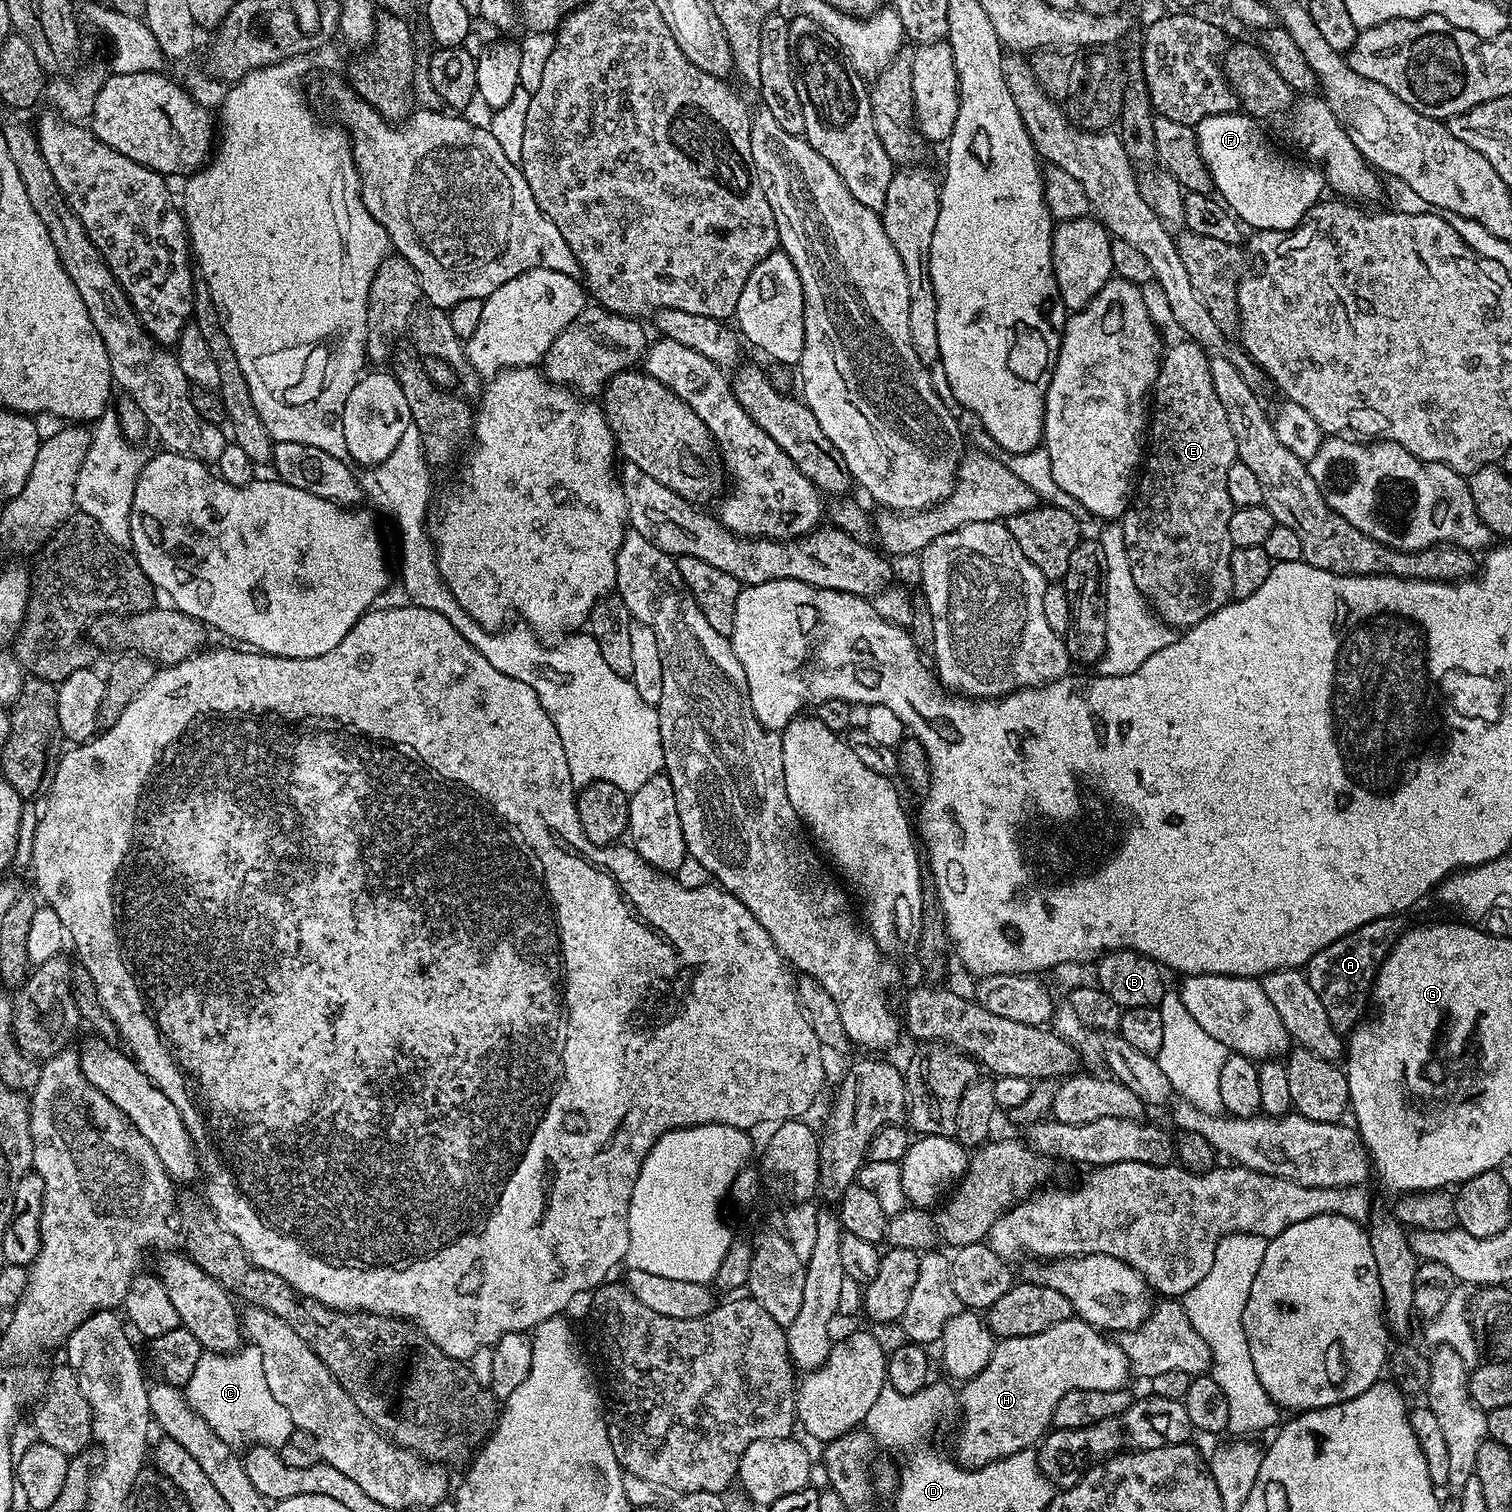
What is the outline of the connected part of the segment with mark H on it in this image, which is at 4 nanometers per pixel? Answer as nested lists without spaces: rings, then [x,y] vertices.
[[[1079,1318],[1058,1322],[1058,1326],[1042,1330],[1042,1334],[1001,1339],[995,1345],[988,1365],[975,1377],[964,1381],[967,1387],[964,1405],[968,1423],[960,1440],[961,1459],[967,1464],[978,1464],[982,1467],[1010,1454],[1031,1449],[1039,1445],[1052,1428],[1054,1410],[1066,1394],[1082,1390],[1123,1389],[1128,1376],[1130,1377],[1130,1365],[1119,1343],[1105,1335],[1101,1329],[1093,1328]]]

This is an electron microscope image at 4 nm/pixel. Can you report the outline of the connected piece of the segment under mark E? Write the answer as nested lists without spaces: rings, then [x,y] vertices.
[[[1187,338],[1171,345],[1163,353],[1154,391],[1150,396],[1150,439],[1146,444],[1146,459],[1143,461],[1142,471],[1139,473],[1138,483],[1134,488],[1134,495],[1131,497],[1128,507],[1124,509],[1122,517],[1126,558],[1130,558],[1130,574],[1134,574],[1134,586],[1138,586],[1138,590],[1150,605],[1151,611],[1163,623],[1176,630],[1191,628],[1192,625],[1202,622],[1218,609],[1225,608],[1233,599],[1232,575],[1230,574],[1230,554],[1233,546],[1228,531],[1233,507],[1230,502],[1230,494],[1226,491],[1226,473],[1230,471],[1232,464],[1237,463],[1236,443],[1234,442],[1234,430],[1230,430],[1230,422],[1226,418],[1226,410],[1222,410],[1222,402],[1218,402],[1218,394],[1214,394],[1214,382],[1210,378],[1208,357],[1209,353],[1205,349]]]

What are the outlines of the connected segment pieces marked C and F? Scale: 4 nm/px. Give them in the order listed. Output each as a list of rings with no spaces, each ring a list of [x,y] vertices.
[[[244,1346],[231,1354],[201,1355],[194,1374],[190,1374],[190,1382],[186,1386],[189,1406],[228,1444],[239,1445],[239,1440],[252,1440],[256,1444],[264,1444],[268,1448],[279,1449],[292,1433],[292,1419],[286,1414],[286,1406],[270,1394],[270,1386],[266,1386],[266,1370],[262,1370],[262,1354],[254,1346]]]
[[[1244,112],[1235,113],[1220,113],[1218,115],[1207,116],[1198,125],[1195,125],[1194,135],[1197,140],[1197,148],[1200,151],[1200,156],[1204,160],[1204,165],[1207,167],[1208,172],[1212,176],[1212,183],[1215,191],[1220,192],[1221,201],[1229,208],[1238,220],[1243,224],[1248,224],[1254,226],[1256,229],[1264,230],[1286,230],[1287,227],[1296,226],[1304,220],[1305,214],[1308,213],[1309,209],[1313,207],[1319,200],[1323,197],[1326,190],[1326,185],[1324,183],[1324,173],[1323,171],[1313,163],[1307,161],[1296,160],[1282,151],[1278,150],[1269,140],[1269,138],[1264,134],[1263,130],[1260,128],[1261,124],[1255,117],[1249,116]]]

